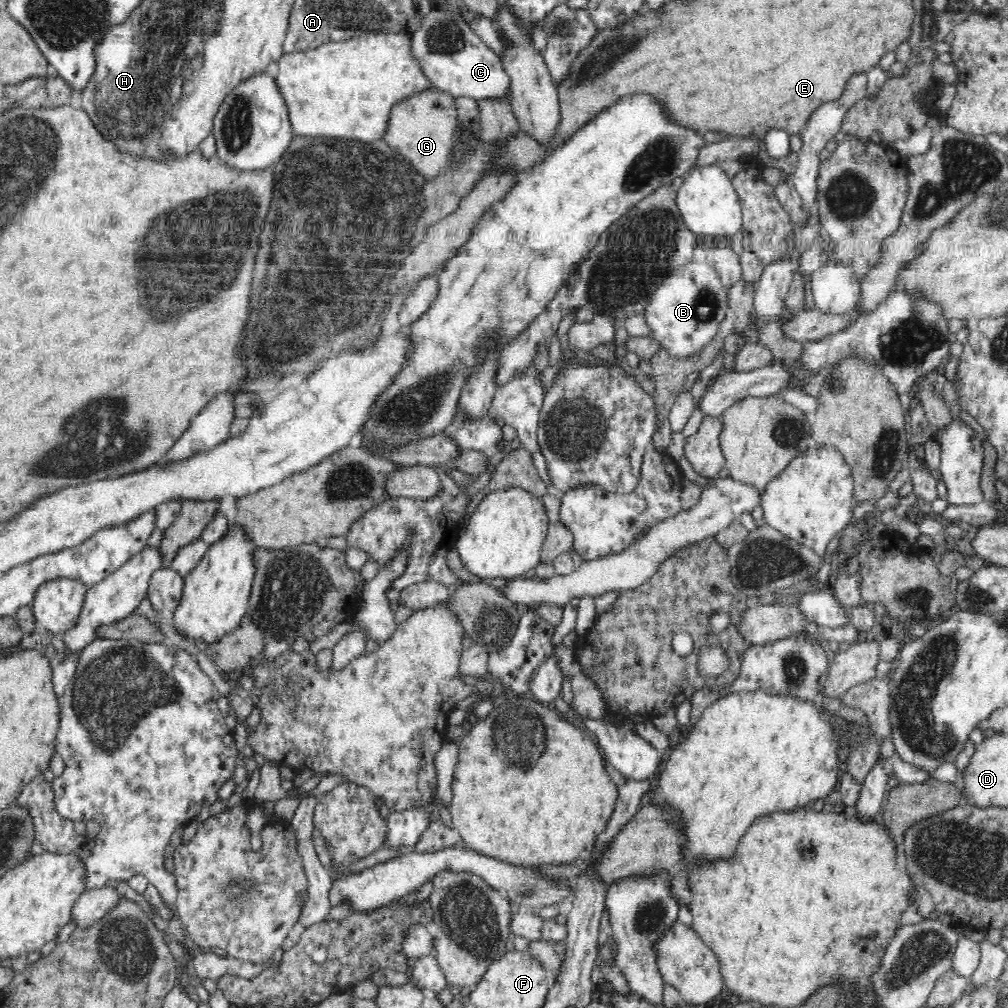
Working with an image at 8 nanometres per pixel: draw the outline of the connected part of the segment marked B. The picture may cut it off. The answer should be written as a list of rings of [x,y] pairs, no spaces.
[[[692,262],[687,266],[680,266],[666,281],[658,286],[650,304],[646,306],[644,318],[652,331],[651,337],[659,342],[660,348],[670,350],[674,355],[686,357],[703,350],[706,345],[712,343],[713,338],[718,334],[720,322],[725,319],[729,305],[727,301],[728,293],[729,287],[722,283],[719,275],[710,265]]]

